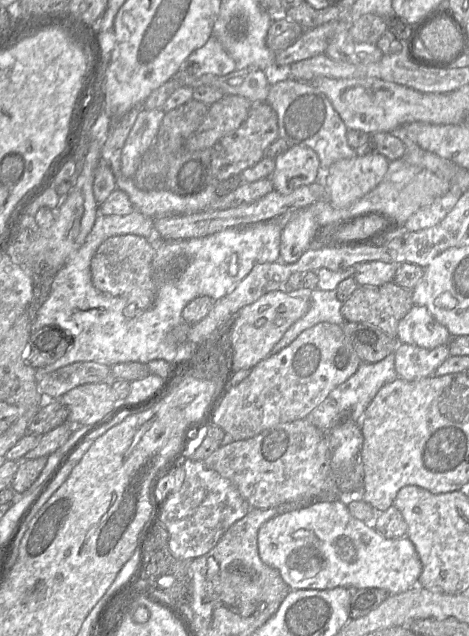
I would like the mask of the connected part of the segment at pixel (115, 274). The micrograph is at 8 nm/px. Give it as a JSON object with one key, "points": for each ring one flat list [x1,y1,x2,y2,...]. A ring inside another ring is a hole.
{"points":[[118,235,106,239,97,249,91,260,91,275,94,286,113,296,126,298,128,305,124,315,134,318,153,306,156,299,156,286,152,277,152,261,155,243,133,235]]}

